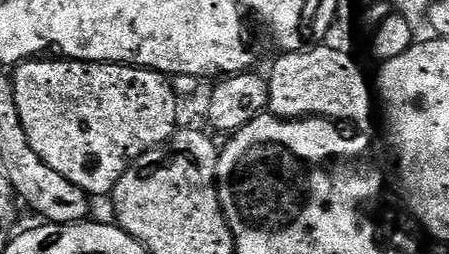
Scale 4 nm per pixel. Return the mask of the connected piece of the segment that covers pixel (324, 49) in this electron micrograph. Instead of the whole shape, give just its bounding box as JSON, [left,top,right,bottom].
[266,44,374,124]

